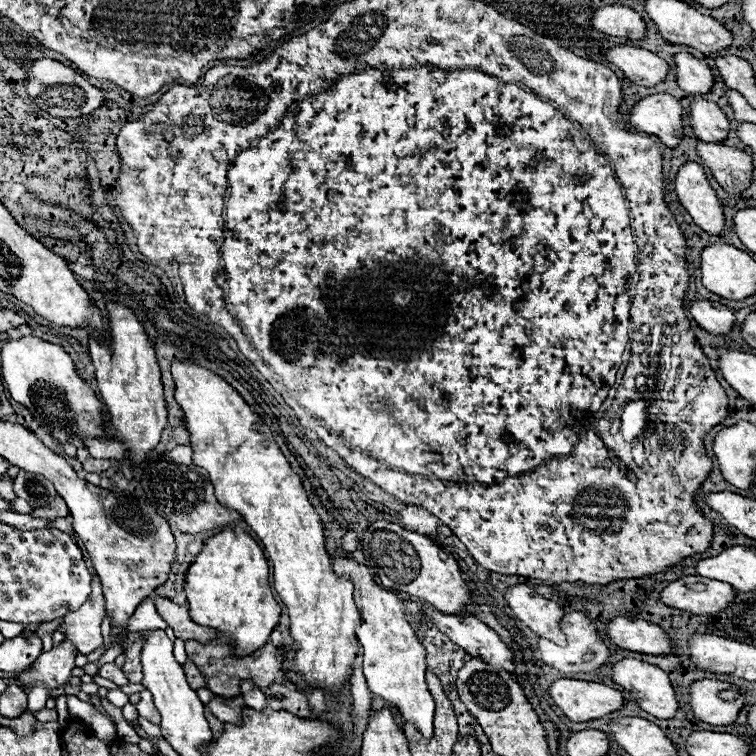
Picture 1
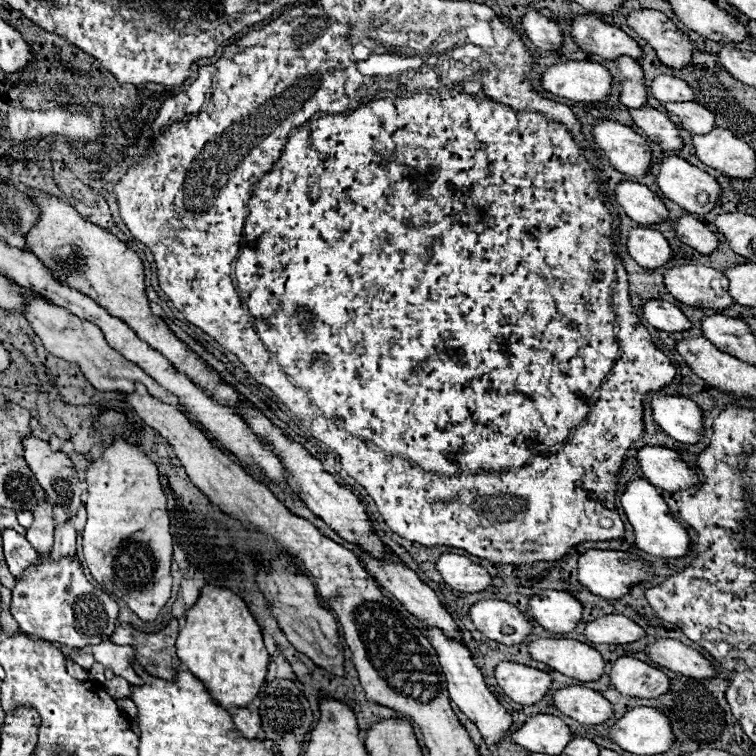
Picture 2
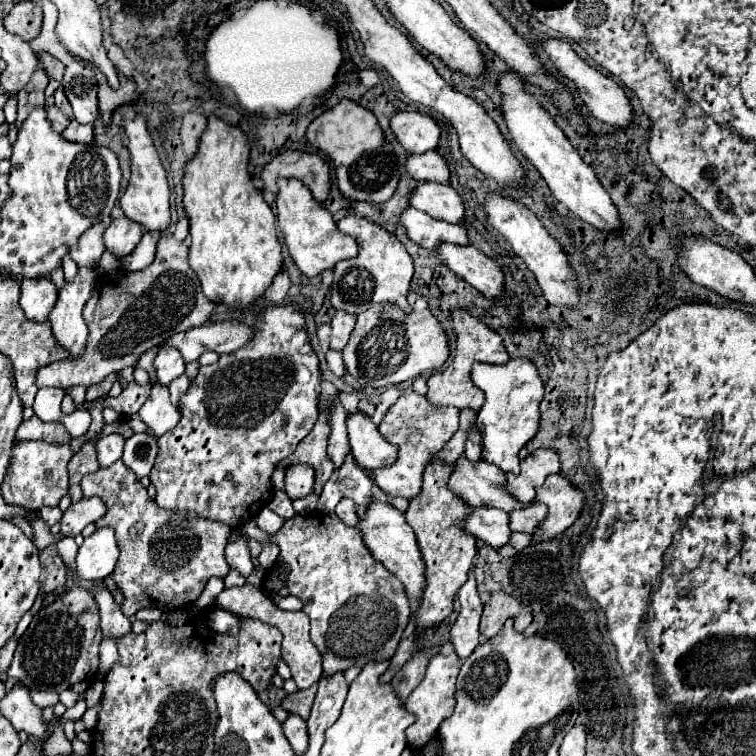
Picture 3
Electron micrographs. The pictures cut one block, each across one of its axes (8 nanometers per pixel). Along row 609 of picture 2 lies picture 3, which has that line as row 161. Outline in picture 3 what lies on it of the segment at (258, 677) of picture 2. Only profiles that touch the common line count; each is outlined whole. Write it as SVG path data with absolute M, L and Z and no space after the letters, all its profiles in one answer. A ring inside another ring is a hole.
M210 116L206 132L200 138L198 152L184 166L182 180L184 212L190 222L190 266L196 272L202 284L202 292L208 300L238 308L248 308L260 296L264 296L274 276L282 270L282 246L276 234L276 216L262 198L262 192L256 190L250 182L250 176L246 172L248 156L250 146L246 142L244 132L236 126L222 122L216 116Z

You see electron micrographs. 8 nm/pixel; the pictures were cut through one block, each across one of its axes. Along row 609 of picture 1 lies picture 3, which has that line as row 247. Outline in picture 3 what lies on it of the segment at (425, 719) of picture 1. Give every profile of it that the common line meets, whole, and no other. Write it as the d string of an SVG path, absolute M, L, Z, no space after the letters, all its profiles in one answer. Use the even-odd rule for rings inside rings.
M350 214L338 222L338 230L350 234L358 244L358 256L352 260L344 260L334 266L334 282L330 286L330 304L334 310L344 310L348 314L360 314L368 308L380 304L394 304L406 312L410 306L406 302L406 294L410 288L410 280L414 274L412 258L406 252L404 244L382 226Z

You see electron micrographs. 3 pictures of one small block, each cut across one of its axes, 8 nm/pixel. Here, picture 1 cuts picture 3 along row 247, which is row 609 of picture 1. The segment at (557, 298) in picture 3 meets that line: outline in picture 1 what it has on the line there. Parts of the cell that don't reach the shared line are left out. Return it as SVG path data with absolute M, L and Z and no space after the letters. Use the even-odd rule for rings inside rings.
M526 584L510 586L504 592L504 598L514 610L516 618L522 620L536 636L548 638L552 642L564 642L564 634L558 626L564 612L556 602L534 594Z

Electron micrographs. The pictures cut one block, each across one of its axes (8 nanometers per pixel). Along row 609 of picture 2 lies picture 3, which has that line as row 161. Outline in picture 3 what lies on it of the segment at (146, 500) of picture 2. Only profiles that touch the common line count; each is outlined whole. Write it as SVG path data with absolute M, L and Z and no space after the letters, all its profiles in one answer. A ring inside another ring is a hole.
M136 112L134 120L122 120L122 130L128 138L128 152L130 152L130 182L126 192L120 198L120 208L124 210L126 218L136 220L144 226L144 230L166 230L170 226L170 204L168 204L168 196L170 196L170 188L168 188L168 178L166 178L166 170L160 162L158 150L154 146L154 140L150 136L150 130L146 126L146 118Z

